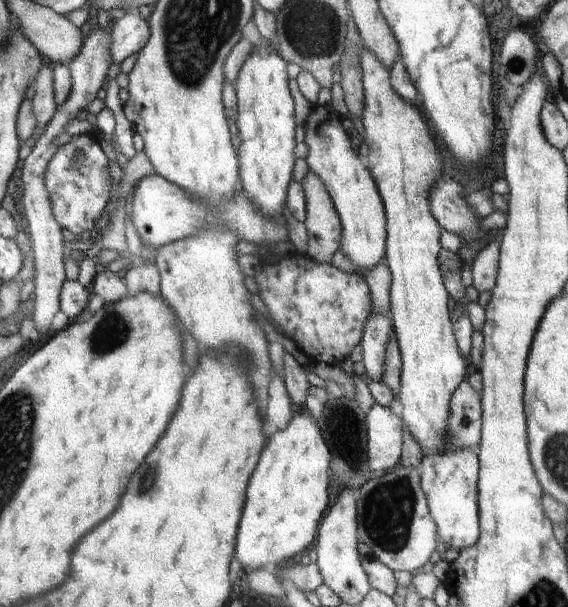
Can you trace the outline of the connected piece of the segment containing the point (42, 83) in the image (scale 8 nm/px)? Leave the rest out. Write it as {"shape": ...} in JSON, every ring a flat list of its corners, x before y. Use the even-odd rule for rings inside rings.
{"shape":[[52,64,43,65,34,86,36,90,36,96,33,98,34,112,38,118,36,136,42,136,60,108,56,102,56,71]]}

